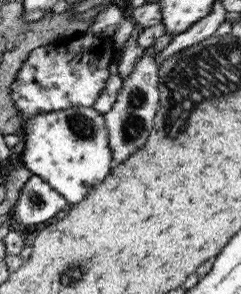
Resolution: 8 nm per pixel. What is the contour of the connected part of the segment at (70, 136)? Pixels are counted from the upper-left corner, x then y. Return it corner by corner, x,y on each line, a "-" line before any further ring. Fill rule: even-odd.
93,106
33,115
23,121
22,128
26,129
23,165
32,174
41,176
71,204
83,201
113,168
105,118

